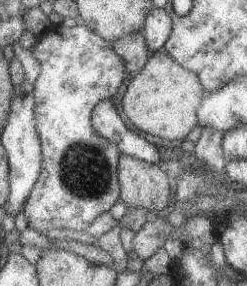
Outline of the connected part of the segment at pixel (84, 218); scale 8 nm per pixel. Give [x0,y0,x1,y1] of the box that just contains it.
[25,23,129,235]

